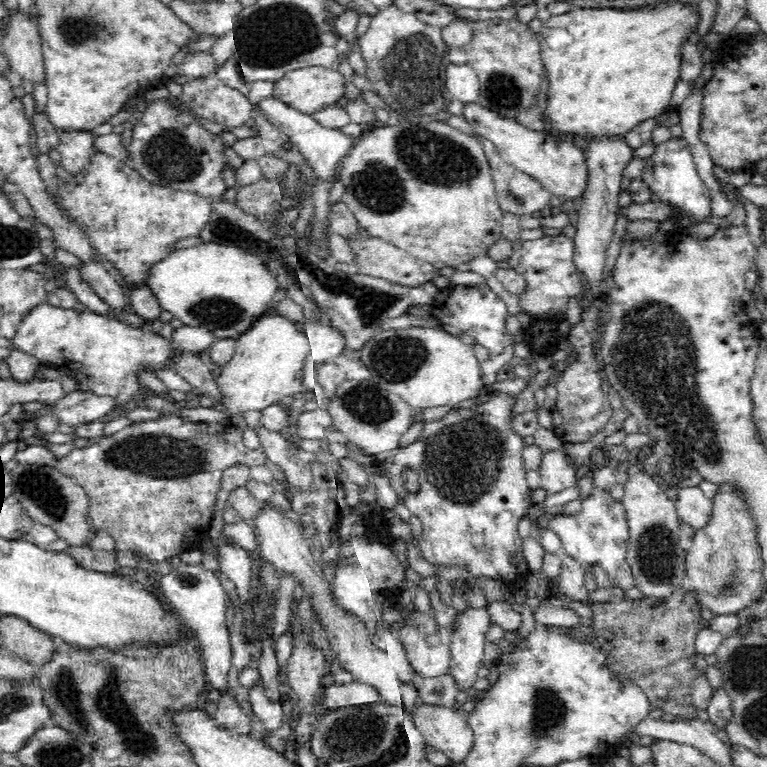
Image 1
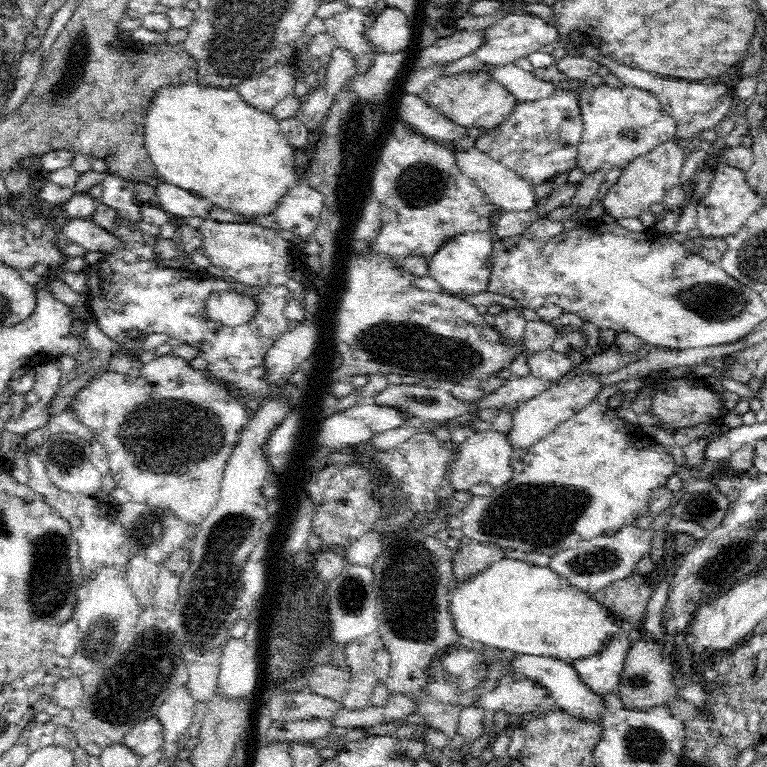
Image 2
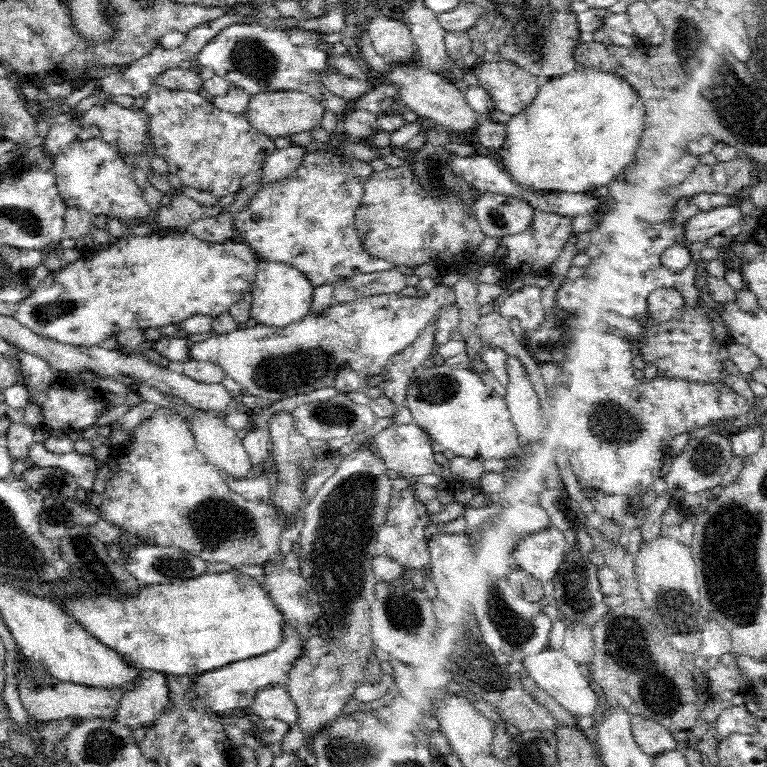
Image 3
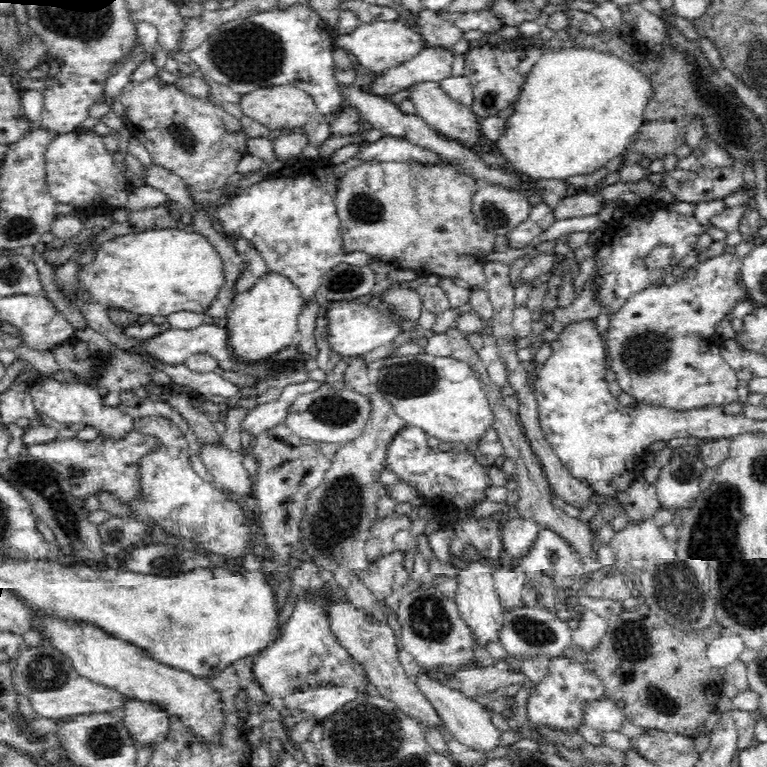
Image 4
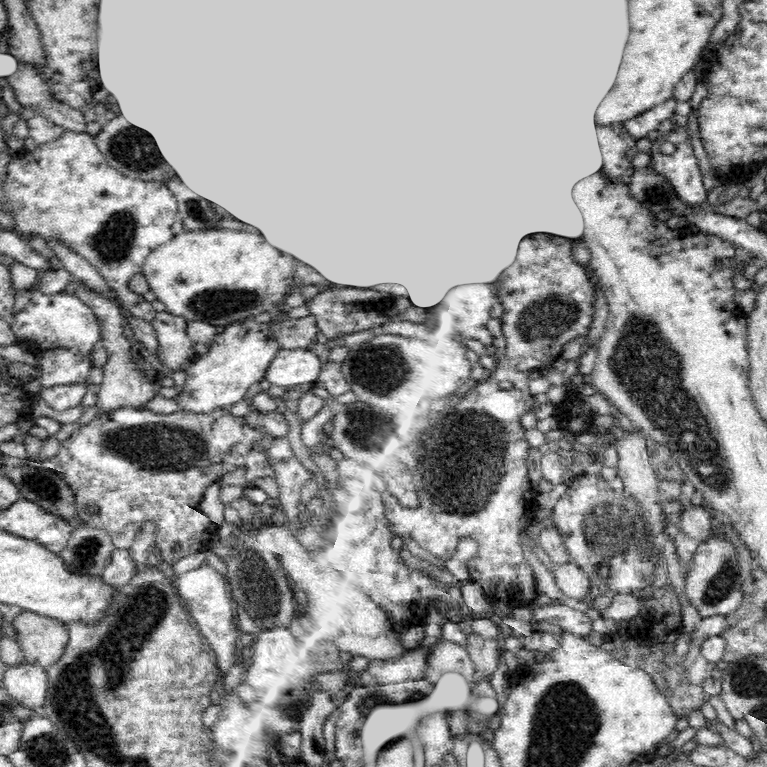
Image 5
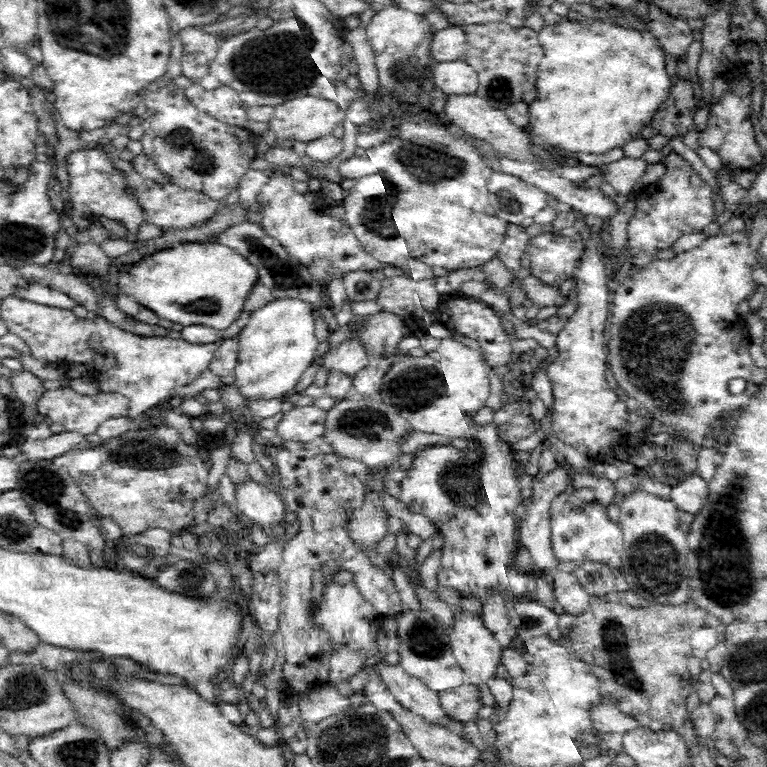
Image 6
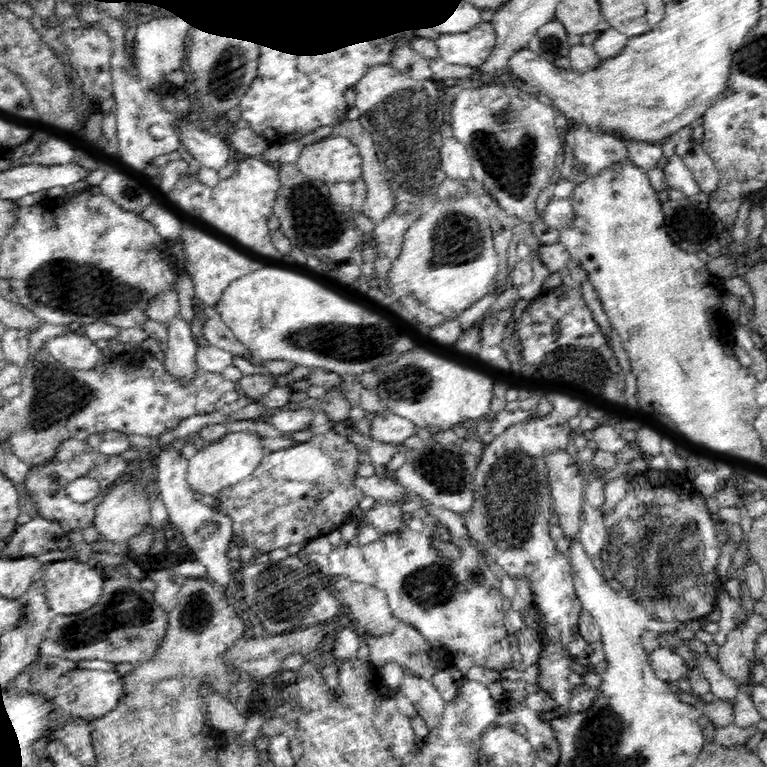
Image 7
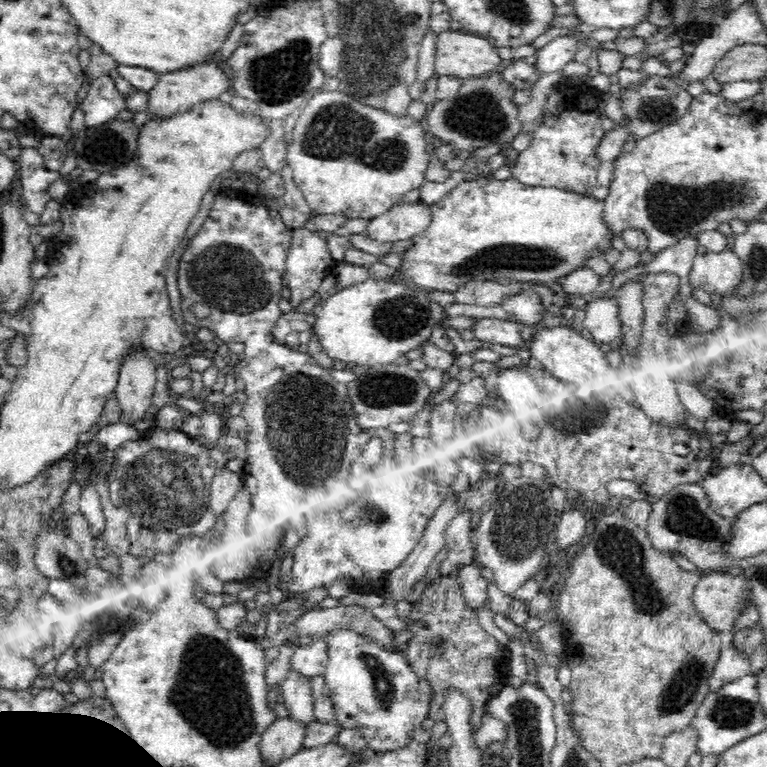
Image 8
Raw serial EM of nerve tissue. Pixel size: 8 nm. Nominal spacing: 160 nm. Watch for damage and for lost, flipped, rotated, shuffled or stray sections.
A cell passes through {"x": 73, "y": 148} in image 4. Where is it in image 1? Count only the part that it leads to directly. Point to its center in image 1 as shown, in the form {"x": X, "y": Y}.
{"x": 76, "y": 147}

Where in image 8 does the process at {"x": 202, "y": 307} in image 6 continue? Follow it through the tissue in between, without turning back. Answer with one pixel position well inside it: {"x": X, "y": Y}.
{"x": 487, "y": 229}

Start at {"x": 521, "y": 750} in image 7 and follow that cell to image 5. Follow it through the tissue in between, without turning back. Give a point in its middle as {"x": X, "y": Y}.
{"x": 450, "y": 666}

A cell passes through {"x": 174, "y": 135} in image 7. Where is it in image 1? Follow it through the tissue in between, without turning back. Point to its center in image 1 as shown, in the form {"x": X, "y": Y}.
{"x": 215, "y": 19}

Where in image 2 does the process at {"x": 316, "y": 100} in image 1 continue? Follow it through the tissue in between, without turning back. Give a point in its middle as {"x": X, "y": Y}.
{"x": 473, "y": 100}

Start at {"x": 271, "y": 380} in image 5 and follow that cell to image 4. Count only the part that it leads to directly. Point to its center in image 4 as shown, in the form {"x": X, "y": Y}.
{"x": 354, "y": 329}

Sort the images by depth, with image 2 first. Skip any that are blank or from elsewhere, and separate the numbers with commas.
2, 3, 4, 6, 1, 5, 8, 7

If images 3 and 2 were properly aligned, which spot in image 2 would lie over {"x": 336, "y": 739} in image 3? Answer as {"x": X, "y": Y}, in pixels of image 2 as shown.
{"x": 419, "y": 731}

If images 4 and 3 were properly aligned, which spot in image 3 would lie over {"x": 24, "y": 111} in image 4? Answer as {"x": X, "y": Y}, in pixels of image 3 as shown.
{"x": 36, "y": 116}

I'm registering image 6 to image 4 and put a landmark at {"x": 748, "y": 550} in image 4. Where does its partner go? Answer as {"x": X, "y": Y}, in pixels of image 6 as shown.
{"x": 758, "y": 537}

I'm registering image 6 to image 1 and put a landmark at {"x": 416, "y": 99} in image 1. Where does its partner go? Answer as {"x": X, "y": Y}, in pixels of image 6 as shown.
{"x": 415, "y": 100}

